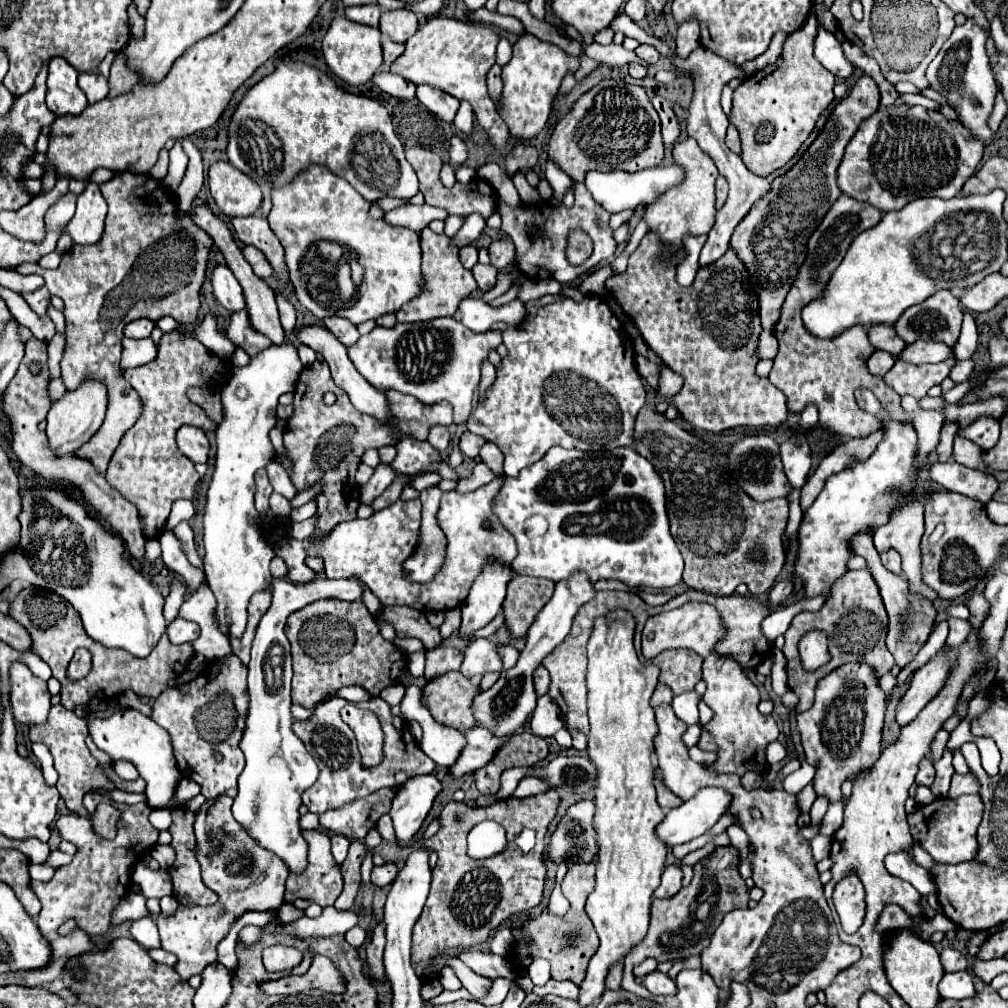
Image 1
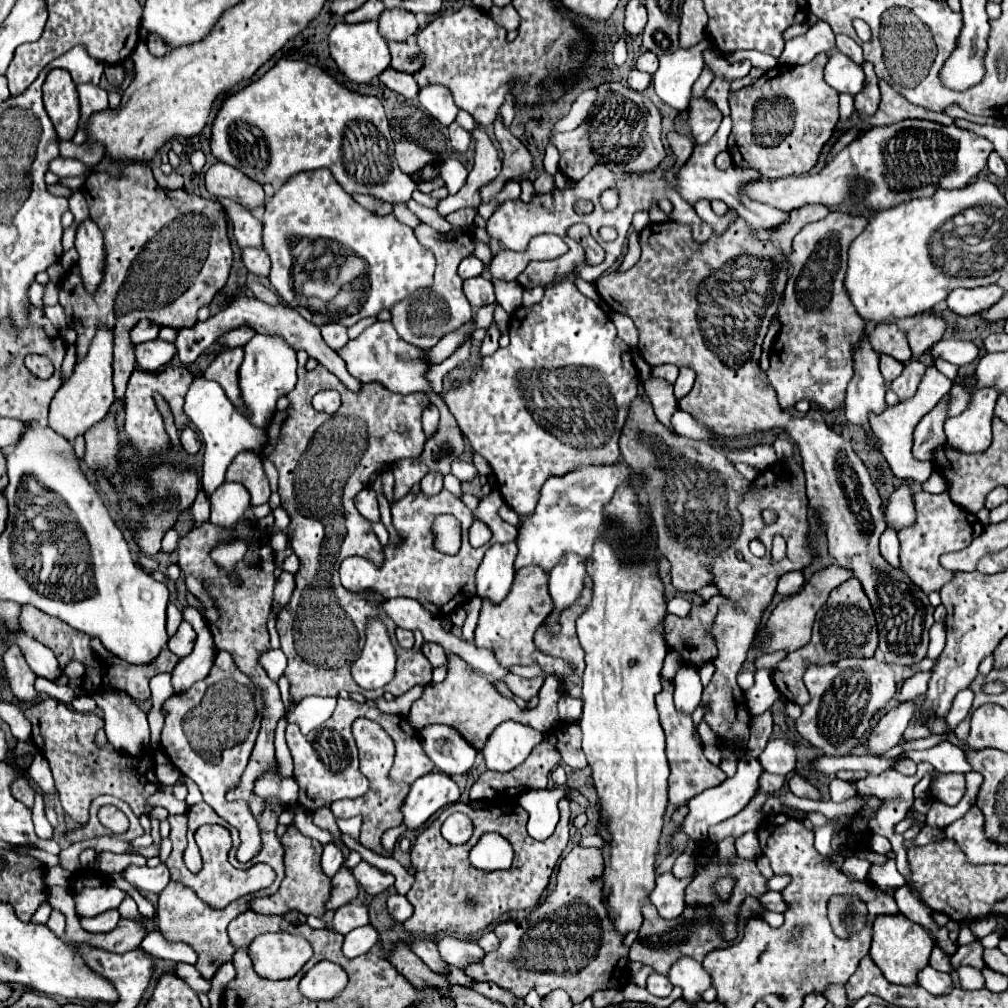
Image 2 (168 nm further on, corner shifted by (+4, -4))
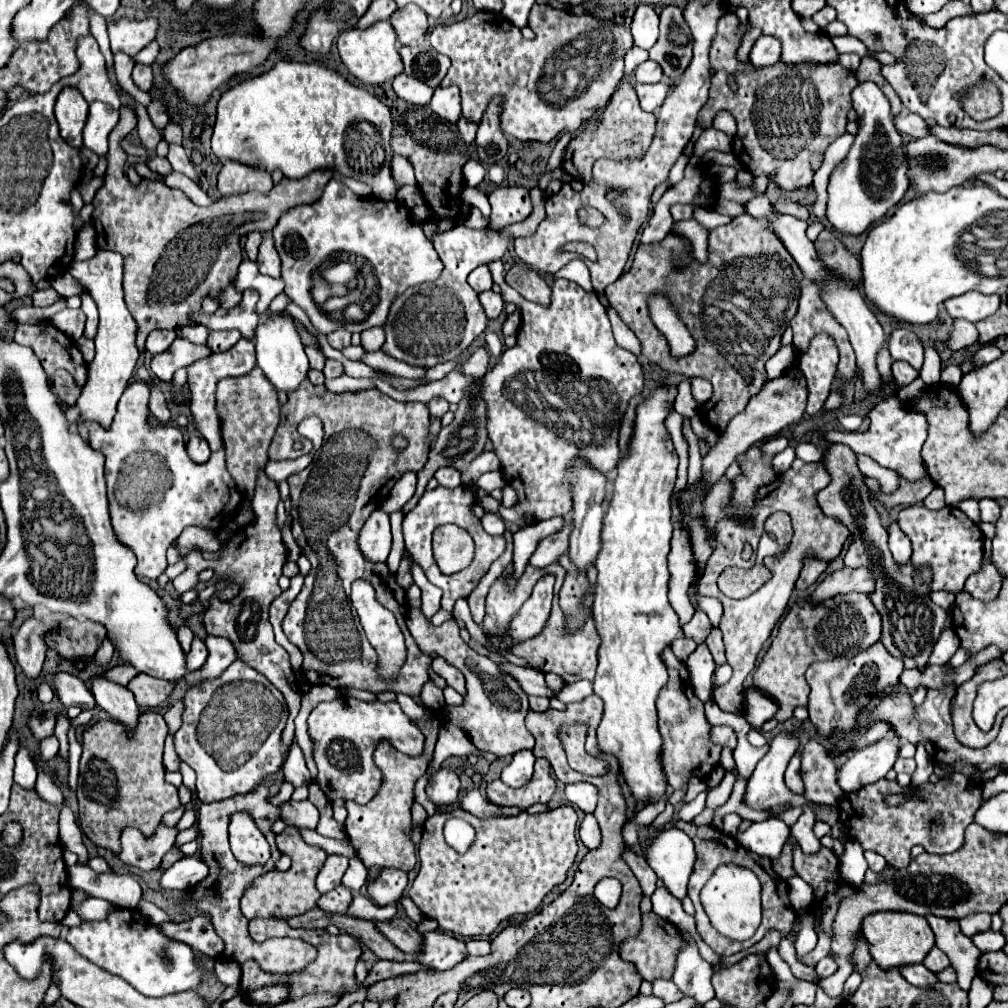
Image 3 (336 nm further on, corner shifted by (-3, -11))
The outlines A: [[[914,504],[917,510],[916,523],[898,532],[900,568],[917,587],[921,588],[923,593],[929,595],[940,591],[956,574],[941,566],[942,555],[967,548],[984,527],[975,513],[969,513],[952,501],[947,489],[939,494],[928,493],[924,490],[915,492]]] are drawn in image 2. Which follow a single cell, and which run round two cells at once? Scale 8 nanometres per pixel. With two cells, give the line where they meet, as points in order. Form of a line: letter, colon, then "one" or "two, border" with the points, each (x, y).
A: one

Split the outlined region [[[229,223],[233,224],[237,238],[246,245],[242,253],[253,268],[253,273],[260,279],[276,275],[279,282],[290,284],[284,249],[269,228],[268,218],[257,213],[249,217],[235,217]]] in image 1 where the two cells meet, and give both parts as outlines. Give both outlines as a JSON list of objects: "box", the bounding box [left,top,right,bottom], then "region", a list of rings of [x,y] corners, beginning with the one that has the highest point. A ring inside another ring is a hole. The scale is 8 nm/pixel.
[{"box":[230,213,290,284],"region":[[[257,213],[249,217],[235,217],[230,220],[237,238],[246,246],[257,247],[266,255],[273,272],[281,283],[290,284],[286,268],[284,249],[268,225],[268,218]]]},{"box":[242,246,275,279],"region":[[[245,246],[242,249],[242,253],[257,277],[260,277],[260,279],[269,279],[271,275],[275,275],[266,255],[257,249],[257,247]]]}]

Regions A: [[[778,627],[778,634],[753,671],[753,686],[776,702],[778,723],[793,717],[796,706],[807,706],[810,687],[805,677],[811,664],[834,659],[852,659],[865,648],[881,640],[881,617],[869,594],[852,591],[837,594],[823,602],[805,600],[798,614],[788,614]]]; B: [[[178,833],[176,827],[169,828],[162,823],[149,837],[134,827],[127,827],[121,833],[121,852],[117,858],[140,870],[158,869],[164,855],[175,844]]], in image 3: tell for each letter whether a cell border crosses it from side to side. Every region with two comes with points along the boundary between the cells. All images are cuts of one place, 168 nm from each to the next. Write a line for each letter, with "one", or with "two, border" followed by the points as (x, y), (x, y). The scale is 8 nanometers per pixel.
A: one
B: one

